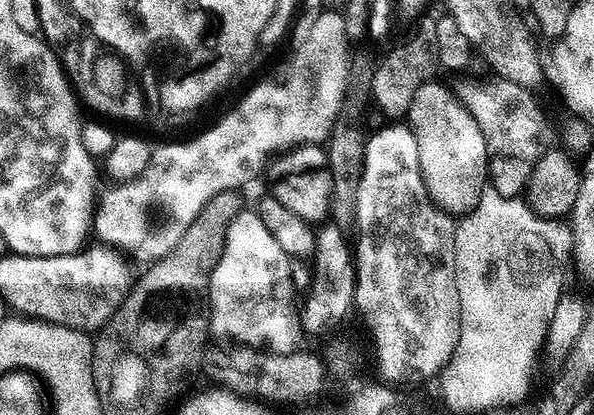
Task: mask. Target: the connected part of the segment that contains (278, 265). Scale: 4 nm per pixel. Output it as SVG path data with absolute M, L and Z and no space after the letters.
M240 210L229 225L223 252L205 288L205 295L211 298L210 326L236 344L270 351L272 355L290 355L300 346L301 334L291 266L292 260L273 241L273 233L265 229L261 217L254 210Z

